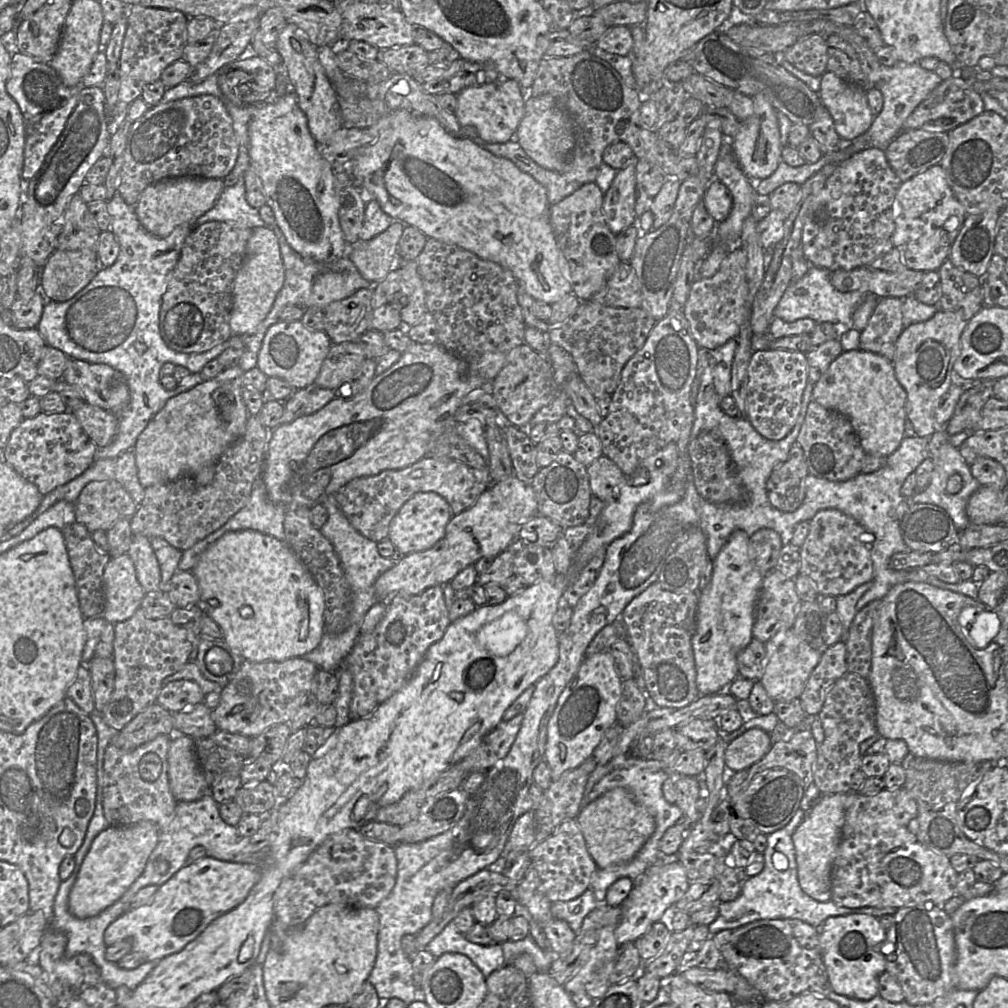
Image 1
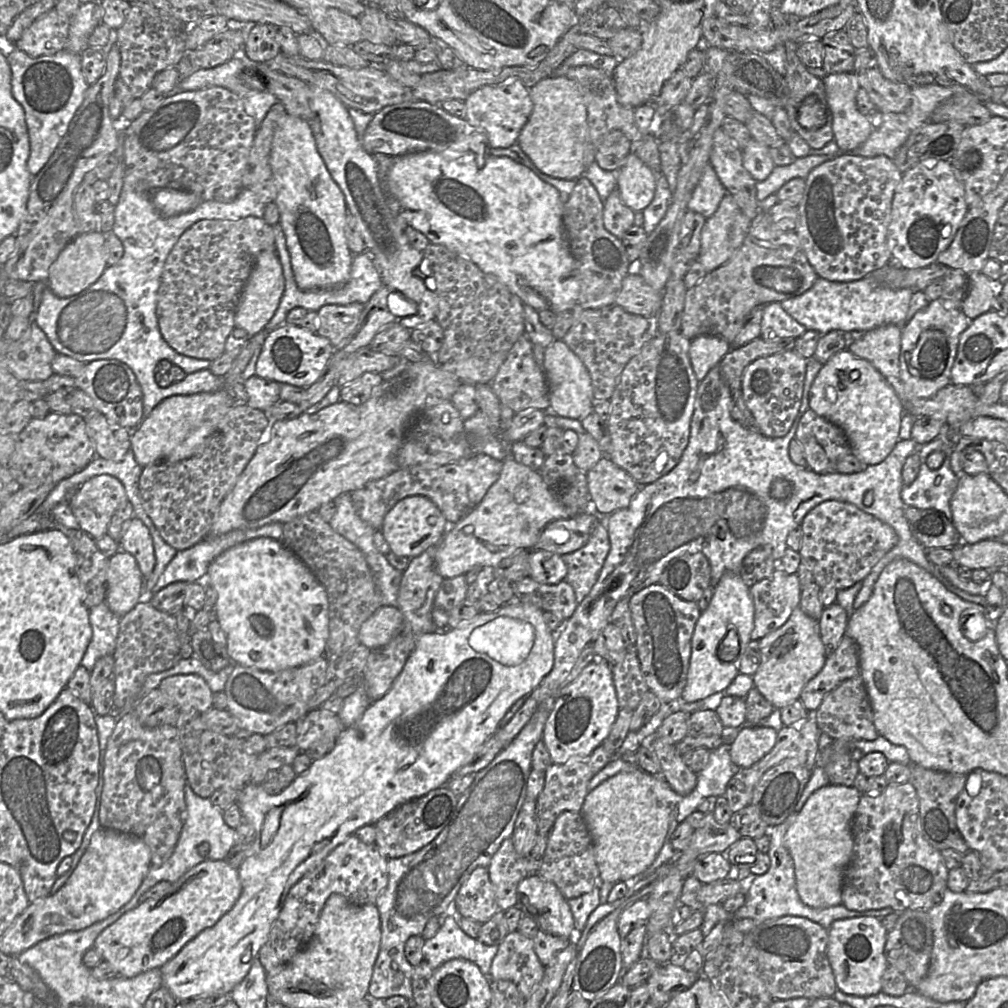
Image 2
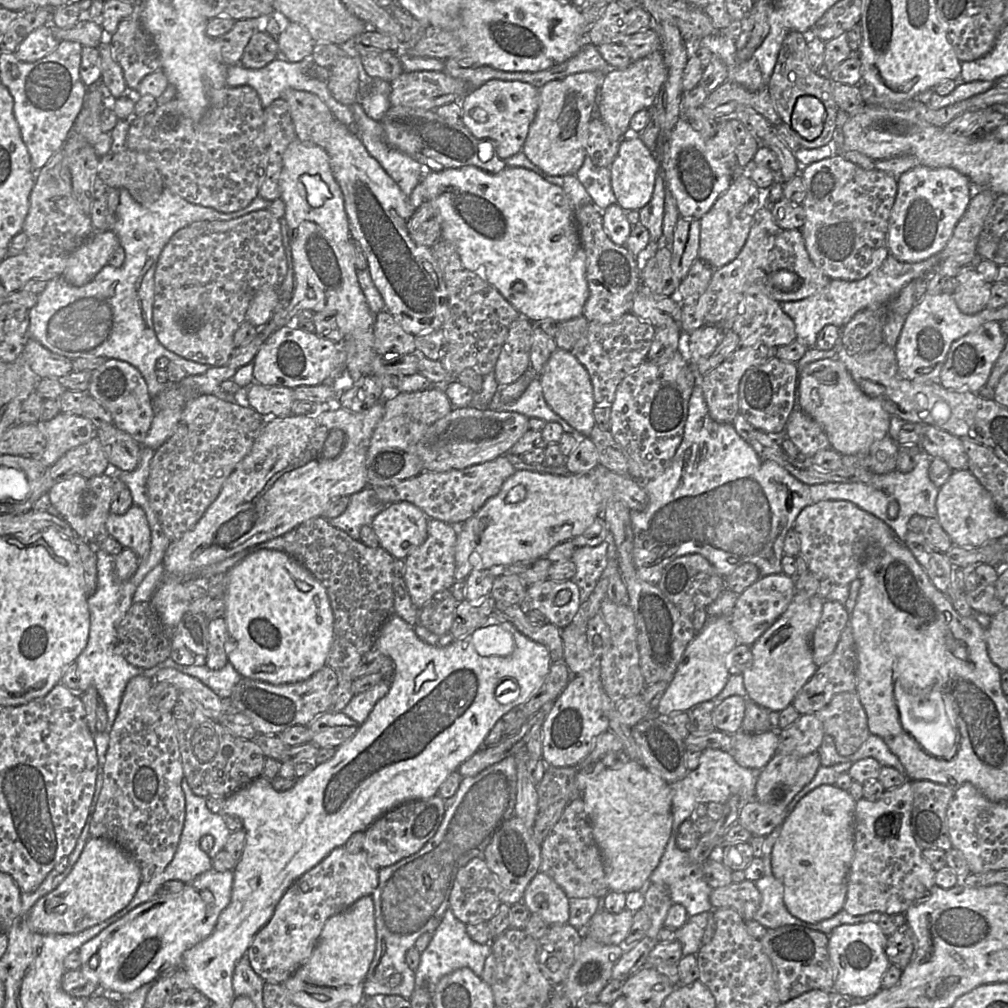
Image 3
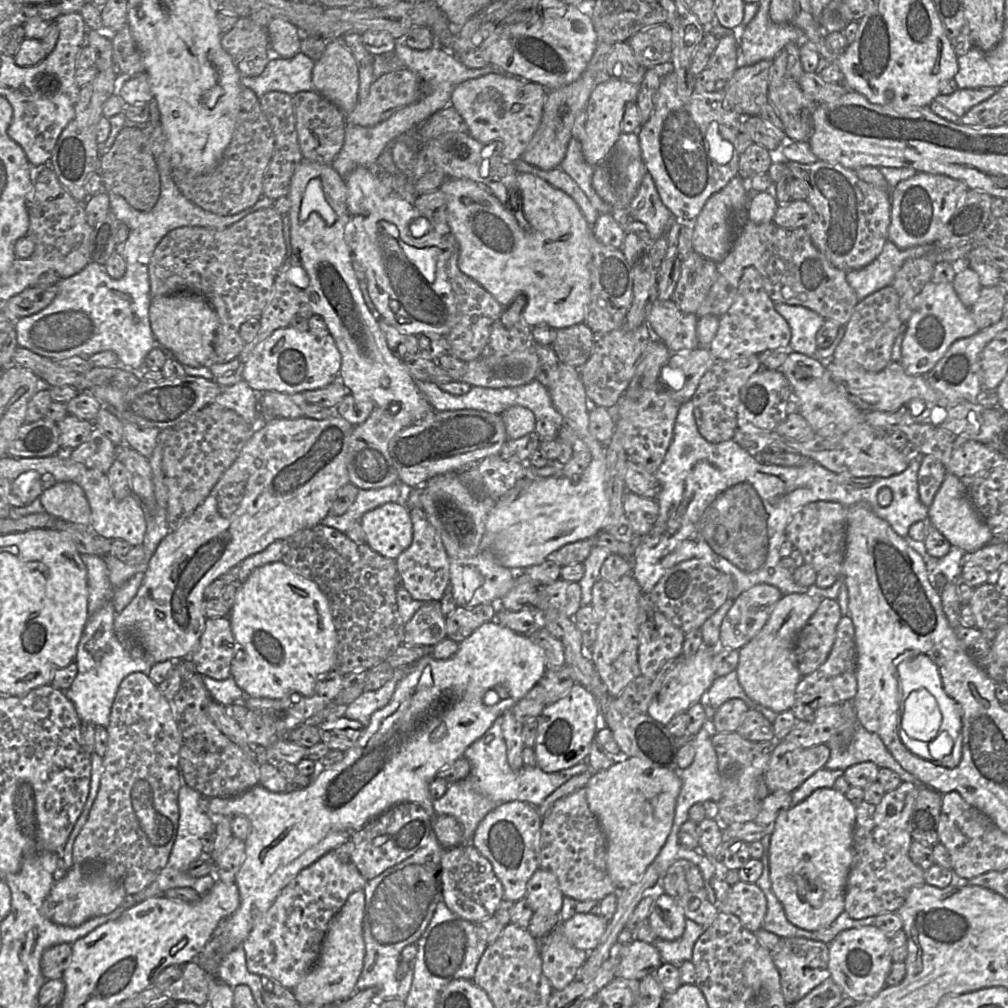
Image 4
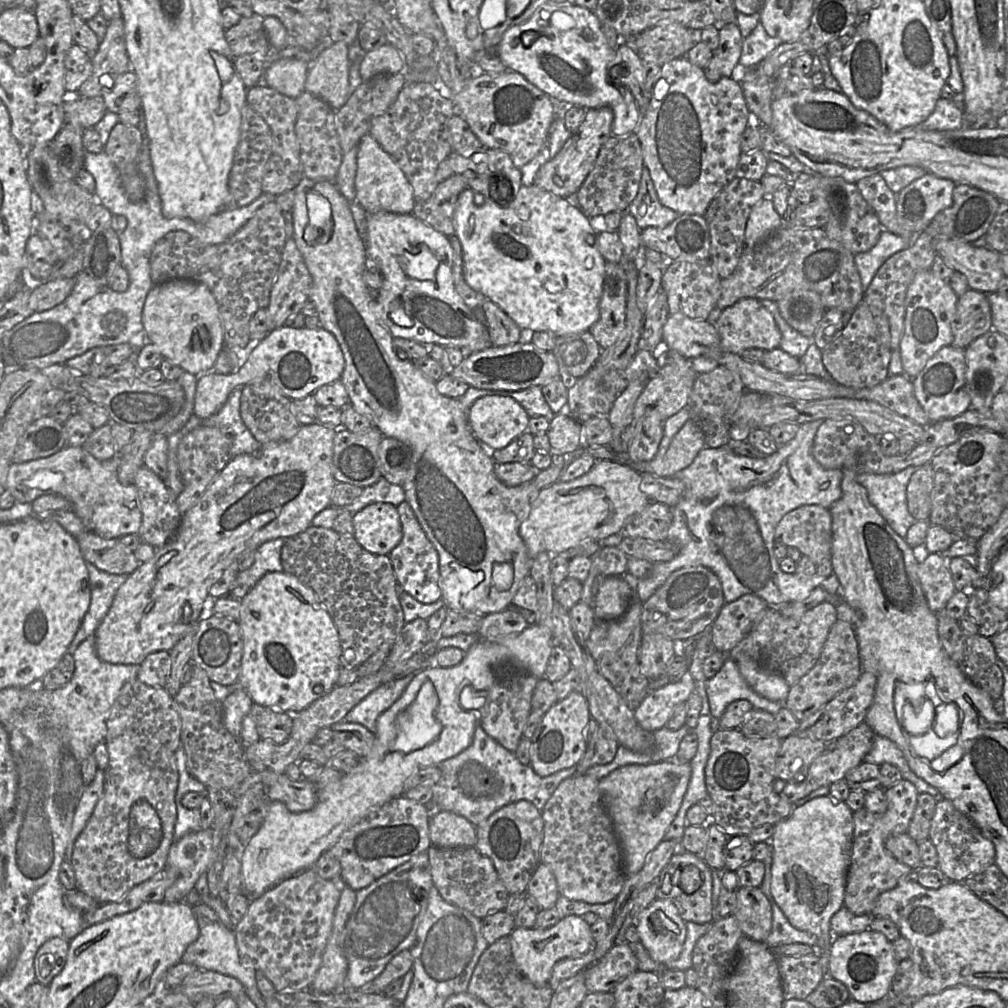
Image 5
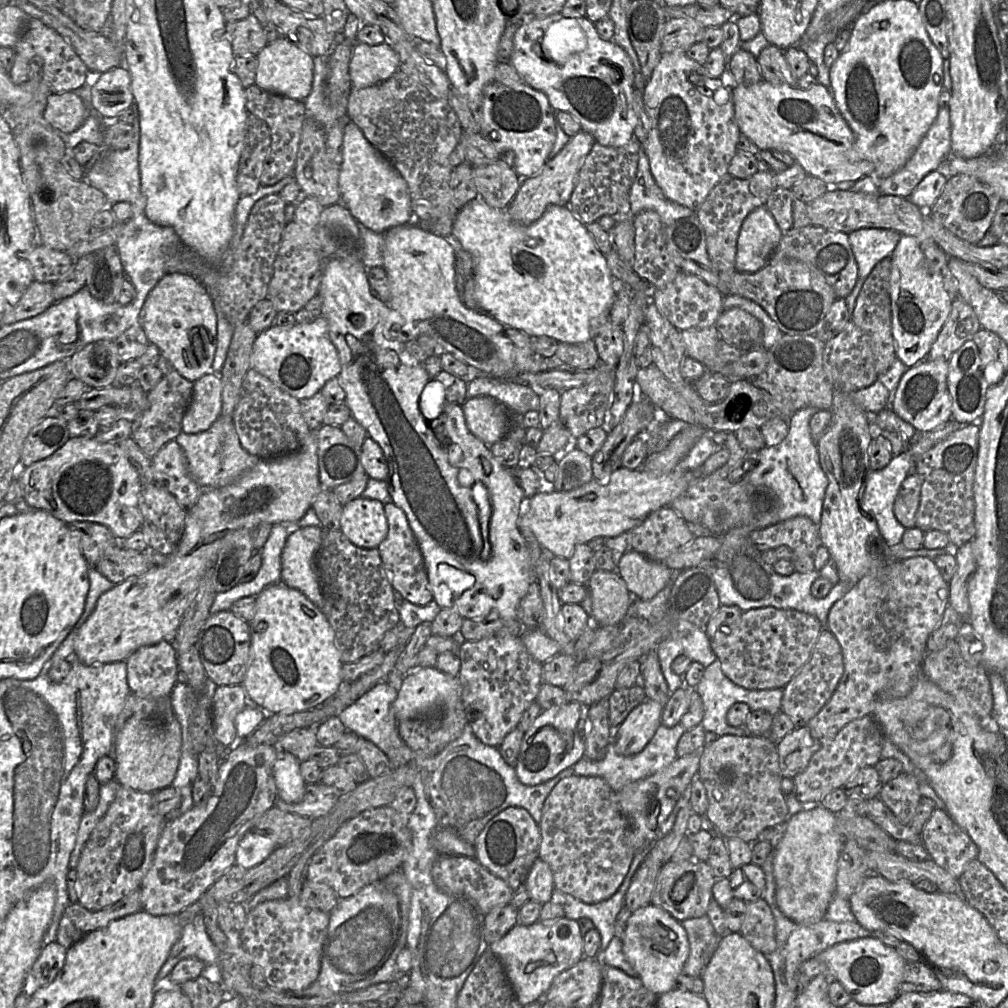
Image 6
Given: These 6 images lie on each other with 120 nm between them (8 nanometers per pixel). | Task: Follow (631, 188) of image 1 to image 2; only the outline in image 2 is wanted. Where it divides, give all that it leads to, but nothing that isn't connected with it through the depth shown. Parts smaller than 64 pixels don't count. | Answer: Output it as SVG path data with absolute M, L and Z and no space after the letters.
M616 188L604 202L603 222L606 230L620 239L634 225L635 212L622 201Z

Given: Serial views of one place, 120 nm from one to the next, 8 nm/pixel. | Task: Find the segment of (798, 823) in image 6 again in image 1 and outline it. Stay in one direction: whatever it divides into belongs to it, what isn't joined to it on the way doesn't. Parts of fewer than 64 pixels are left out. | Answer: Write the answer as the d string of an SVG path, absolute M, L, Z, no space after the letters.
M850 793L821 795L806 812L792 835L795 848L798 882L801 889L819 902L831 900L831 870L841 841L845 812L850 805Z

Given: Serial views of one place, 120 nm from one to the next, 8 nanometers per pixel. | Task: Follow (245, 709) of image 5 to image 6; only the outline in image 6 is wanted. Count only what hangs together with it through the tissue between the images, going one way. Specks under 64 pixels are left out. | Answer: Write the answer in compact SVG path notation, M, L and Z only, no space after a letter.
M243 685L219 686L212 697L214 735L225 747L235 745L239 738L235 728L235 717L247 704Z

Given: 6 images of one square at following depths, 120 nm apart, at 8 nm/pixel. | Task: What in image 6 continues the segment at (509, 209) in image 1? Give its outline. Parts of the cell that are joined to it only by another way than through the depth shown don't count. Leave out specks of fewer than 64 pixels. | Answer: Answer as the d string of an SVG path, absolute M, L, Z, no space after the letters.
M481 197L469 201L457 213L452 234L457 238L462 248L467 251L473 260L474 294L479 310L487 313L498 322L524 332L530 337L548 336L559 343L583 343L592 339L591 321L599 316L610 318L610 310L616 297L616 283L610 272L603 253L597 248L593 238L568 206L550 205L544 214L531 225L523 226L510 218L507 209L490 207Z

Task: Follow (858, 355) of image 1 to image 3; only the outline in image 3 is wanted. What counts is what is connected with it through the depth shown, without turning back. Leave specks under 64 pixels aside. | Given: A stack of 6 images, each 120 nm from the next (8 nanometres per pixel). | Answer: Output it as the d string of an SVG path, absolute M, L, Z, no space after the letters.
M836 358L817 360L799 369L795 409L798 406L801 411L820 424L829 439L831 448L841 455L865 452L874 442L889 433L892 416L883 408L878 399L869 397L859 388L844 364Z

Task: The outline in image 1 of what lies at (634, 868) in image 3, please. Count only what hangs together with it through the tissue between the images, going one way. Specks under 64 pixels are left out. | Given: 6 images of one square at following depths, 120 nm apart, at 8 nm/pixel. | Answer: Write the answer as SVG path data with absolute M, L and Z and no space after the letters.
M623 788L612 789L582 808L577 822L597 868L624 865L640 851L655 830L652 815Z

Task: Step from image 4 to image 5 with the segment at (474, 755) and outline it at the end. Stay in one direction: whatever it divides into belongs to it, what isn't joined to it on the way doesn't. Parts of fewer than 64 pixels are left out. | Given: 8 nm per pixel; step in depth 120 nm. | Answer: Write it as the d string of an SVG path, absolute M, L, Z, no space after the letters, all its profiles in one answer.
M480 725L476 726L473 742L467 749L437 767L442 774L440 780L431 786L431 801L439 811L463 816L476 827L502 807L520 800L531 802L542 812L559 784L577 773L575 765L547 777L540 777L530 765L523 765L513 752L490 737Z

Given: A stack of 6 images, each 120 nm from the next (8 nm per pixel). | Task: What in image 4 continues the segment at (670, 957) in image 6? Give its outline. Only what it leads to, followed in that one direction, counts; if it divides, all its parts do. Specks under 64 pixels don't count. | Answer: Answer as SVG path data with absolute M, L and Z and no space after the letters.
M656 892L647 923L660 939L673 941L683 934L686 917L671 896Z

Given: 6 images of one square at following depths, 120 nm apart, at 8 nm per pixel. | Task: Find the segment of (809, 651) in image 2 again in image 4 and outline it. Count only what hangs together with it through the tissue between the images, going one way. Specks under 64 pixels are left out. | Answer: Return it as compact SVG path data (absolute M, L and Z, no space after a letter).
M815 594L783 595L760 632L739 649L739 663L736 669L738 680L745 693L756 703L776 713L790 710L793 706L796 687L802 679L795 655L796 640L818 609L821 600L822 598Z

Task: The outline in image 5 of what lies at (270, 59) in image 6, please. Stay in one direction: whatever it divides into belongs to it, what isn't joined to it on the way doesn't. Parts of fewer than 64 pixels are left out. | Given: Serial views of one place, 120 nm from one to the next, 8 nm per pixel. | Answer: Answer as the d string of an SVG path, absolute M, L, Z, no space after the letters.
M281 58L265 70L267 86L296 99L305 90L309 63L295 58Z

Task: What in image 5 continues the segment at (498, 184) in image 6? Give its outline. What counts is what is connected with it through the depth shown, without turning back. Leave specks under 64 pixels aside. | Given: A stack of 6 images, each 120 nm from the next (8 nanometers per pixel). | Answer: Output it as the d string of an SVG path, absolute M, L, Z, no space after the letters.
M483 147L470 157L463 157L457 152L452 151L447 159L454 172L453 174L462 175L466 179L469 188L486 198L490 198L490 190L493 188L490 186L489 189L490 181L492 179L497 180L504 193L502 206L510 203L513 200L513 195L515 197L519 190L522 177L521 169L515 167L510 156L500 150Z

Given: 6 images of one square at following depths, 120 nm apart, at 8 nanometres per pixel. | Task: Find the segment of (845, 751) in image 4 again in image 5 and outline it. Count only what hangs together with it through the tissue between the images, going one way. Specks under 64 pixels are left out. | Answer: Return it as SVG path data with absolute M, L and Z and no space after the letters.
M875 735L872 748L865 756L863 762L882 765L891 764L897 767L904 780L912 783L917 792L931 795L937 802L944 799L940 792L928 783L917 777L909 768L908 763L902 752L897 746L887 738Z

